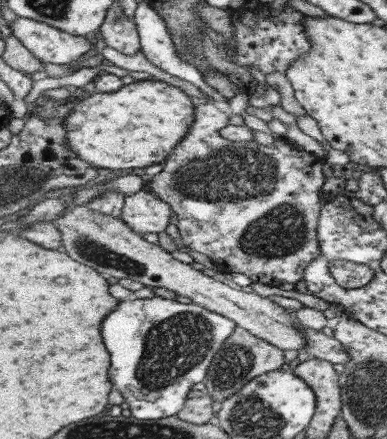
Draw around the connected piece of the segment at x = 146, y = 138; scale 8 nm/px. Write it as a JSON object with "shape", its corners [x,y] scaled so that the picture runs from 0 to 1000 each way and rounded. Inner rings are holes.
{"shape":[[[395,178],[318,194],[307,210],[207,216],[165,269],[176,328],[256,385],[320,387],[419,374],[504,280],[504,237],[470,200]]]}

